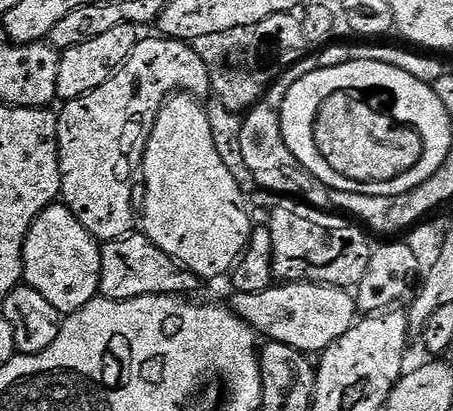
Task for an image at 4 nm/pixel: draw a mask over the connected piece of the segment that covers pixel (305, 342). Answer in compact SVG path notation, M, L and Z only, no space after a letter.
M284 282L271 284L264 292L235 293L232 309L263 339L288 344L307 356L321 355L344 332L348 332L360 311L355 295L345 286L319 282Z

